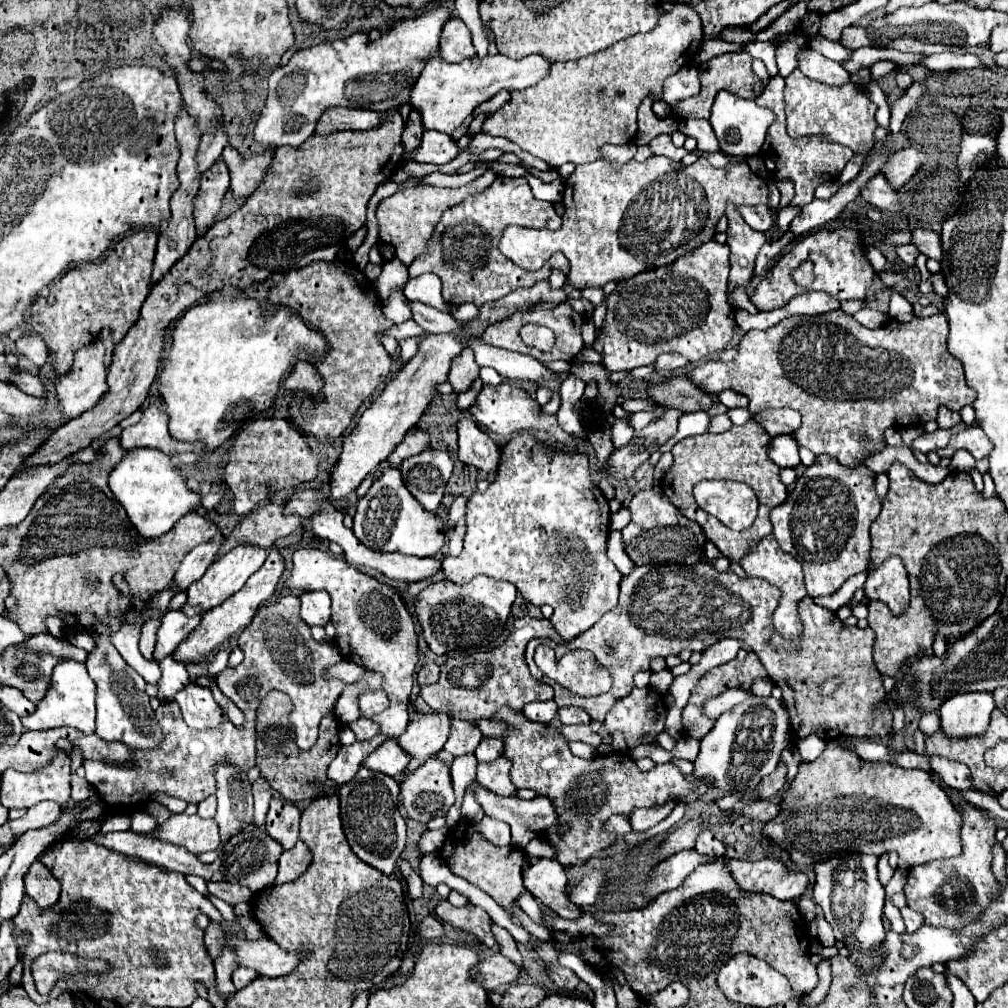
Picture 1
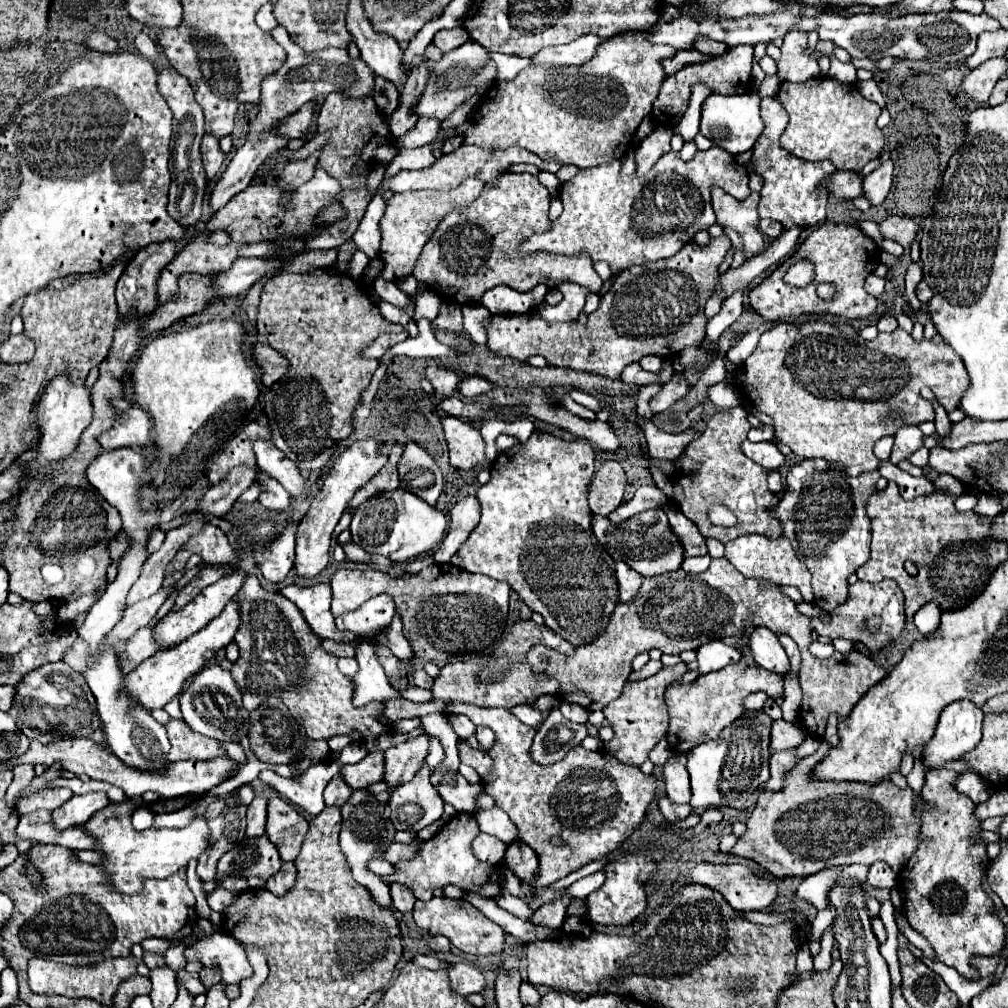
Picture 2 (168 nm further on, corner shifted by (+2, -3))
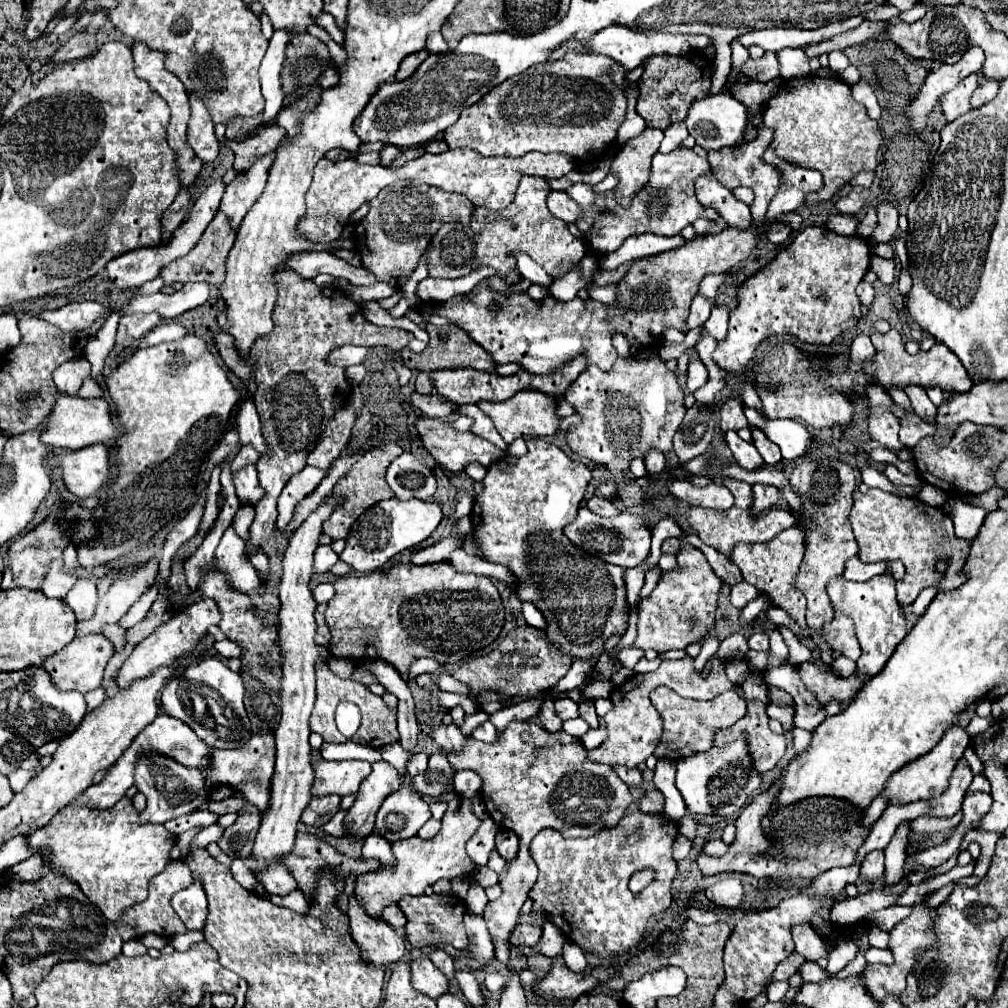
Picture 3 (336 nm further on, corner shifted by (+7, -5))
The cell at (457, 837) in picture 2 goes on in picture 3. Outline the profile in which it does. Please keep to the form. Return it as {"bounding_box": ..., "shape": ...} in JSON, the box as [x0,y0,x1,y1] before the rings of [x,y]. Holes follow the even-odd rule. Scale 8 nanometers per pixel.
{"bounding_box":[353,798,481,918],"shape":[[[469,798],[451,800],[441,822],[443,822],[443,826],[441,826],[439,834],[429,838],[429,840],[413,836],[413,838],[407,838],[403,842],[395,842],[393,854],[397,858],[397,864],[391,870],[369,872],[369,874],[357,876],[353,894],[369,916],[381,918],[381,912],[385,906],[399,902],[407,894],[419,896],[425,892],[427,886],[435,884],[441,878],[453,880],[455,876],[465,876],[465,874],[473,872],[475,864],[469,860],[469,856],[465,852],[465,836],[473,836],[481,824],[481,820],[473,814],[471,800]]]}

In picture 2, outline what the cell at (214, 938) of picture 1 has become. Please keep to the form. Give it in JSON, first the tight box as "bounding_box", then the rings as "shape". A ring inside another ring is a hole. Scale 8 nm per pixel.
{"bounding_box":[200,968,220,988],"shape":[[[202,968],[200,972],[200,980],[206,988],[210,988],[212,984],[220,982],[220,968]]]}

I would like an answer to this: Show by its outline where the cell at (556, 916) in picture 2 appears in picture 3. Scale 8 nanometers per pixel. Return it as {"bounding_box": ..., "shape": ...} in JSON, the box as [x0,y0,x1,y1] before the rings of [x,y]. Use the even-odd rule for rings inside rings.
{"bounding_box":[509,922,541,946],"shape":[[[519,922],[511,936],[509,936],[509,942],[511,944],[523,944],[523,946],[535,946],[541,938],[541,928],[539,926],[533,926],[533,924],[527,924],[527,922]]]}

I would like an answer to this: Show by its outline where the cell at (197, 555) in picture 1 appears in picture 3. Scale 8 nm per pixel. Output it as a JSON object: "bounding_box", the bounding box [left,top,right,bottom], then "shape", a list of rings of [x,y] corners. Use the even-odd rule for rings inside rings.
{"bounding_box":[43,634,115,694],"shape":[[[93,634],[87,638],[75,638],[63,650],[59,650],[59,654],[53,654],[51,658],[47,658],[43,666],[59,690],[77,690],[85,694],[101,686],[105,666],[113,654],[115,654],[113,644],[103,634]]]}

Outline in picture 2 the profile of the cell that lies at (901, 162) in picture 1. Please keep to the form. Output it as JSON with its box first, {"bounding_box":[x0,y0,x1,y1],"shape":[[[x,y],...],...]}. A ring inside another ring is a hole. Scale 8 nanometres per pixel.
{"bounding_box":[864,160,894,206],"shape":[[[892,160],[882,162],[874,172],[870,172],[864,178],[864,196],[870,200],[872,206],[878,206],[884,202],[884,198],[890,192],[892,178],[894,178],[894,162]]]}

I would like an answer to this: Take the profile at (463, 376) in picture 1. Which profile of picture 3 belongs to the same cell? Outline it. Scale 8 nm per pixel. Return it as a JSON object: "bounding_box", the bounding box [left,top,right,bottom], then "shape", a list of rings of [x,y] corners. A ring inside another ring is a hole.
{"bounding_box":[415,372,433,394],"shape":[[[419,372],[417,374],[417,378],[415,378],[415,390],[419,394],[431,394],[433,392],[433,386],[431,386],[431,382],[427,378],[427,372]]]}

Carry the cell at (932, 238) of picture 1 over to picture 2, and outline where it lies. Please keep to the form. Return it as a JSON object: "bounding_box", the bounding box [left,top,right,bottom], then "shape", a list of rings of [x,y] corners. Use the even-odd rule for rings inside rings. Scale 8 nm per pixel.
{"bounding_box":[880,216,920,248],"shape":[[[888,216],[884,222],[880,222],[880,228],[882,228],[884,238],[896,240],[904,248],[912,246],[912,242],[916,240],[918,230],[920,230],[920,226],[906,216]]]}

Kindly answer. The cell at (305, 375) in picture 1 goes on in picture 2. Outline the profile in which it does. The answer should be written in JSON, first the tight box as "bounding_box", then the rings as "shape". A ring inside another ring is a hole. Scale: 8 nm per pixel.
{"bounding_box":[254,344,290,386],"shape":[[[256,344],[254,346],[254,356],[258,360],[258,364],[262,366],[264,370],[264,376],[262,376],[262,382],[264,386],[272,386],[274,382],[278,382],[290,368],[288,360],[274,348],[270,346],[262,346],[262,344]]]}

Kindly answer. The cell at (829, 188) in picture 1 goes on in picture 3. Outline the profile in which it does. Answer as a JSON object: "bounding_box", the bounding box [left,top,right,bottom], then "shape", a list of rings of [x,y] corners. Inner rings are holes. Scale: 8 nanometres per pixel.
{"bounding_box":[827,214,859,236],"shape":[[[835,214],[827,220],[827,228],[841,236],[855,236],[857,224],[859,224],[859,220],[855,216],[847,216],[847,214]]]}

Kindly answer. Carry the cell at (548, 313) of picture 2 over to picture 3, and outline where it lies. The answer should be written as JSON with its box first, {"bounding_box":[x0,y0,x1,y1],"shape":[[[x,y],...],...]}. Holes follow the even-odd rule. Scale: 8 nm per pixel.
{"bounding_box":[513,252,551,288],"shape":[[[515,252],[513,258],[515,258],[517,268],[519,268],[519,272],[521,272],[523,278],[527,278],[527,280],[533,282],[533,284],[545,286],[545,288],[551,286],[551,278],[547,276],[547,272],[545,272],[537,262],[533,262],[525,252]]]}

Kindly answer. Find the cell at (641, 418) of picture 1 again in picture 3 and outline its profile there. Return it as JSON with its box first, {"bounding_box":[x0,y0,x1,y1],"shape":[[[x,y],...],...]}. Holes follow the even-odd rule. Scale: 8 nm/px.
{"bounding_box":[477,390,561,444],"shape":[[[519,390],[515,396],[503,400],[503,402],[479,402],[477,404],[495,424],[501,438],[511,444],[517,438],[539,438],[539,436],[553,436],[557,432],[557,426],[561,418],[557,418],[557,398],[549,394],[539,394],[539,390]]]}

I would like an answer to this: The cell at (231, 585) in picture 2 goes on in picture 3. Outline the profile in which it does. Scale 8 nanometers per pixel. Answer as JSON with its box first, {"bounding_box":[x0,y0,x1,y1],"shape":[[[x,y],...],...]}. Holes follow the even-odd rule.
{"bounding_box":[115,600,221,688],"shape":[[[201,600],[193,606],[177,612],[171,620],[161,624],[149,638],[145,638],[139,646],[135,646],[133,654],[123,662],[123,666],[117,672],[117,678],[115,678],[117,686],[129,688],[131,682],[151,676],[157,668],[163,668],[163,666],[175,668],[179,658],[189,656],[195,650],[195,646],[199,644],[199,640],[209,632],[209,626],[219,624],[219,620],[221,620],[221,614],[219,614],[219,608],[215,606],[213,600]]]}

